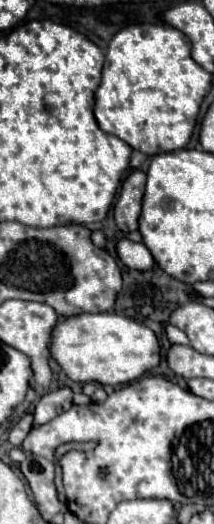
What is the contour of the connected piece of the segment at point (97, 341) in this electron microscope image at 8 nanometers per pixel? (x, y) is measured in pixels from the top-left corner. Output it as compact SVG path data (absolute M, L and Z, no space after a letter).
M115 312L77 314L57 322L51 332L49 354L71 380L109 386L137 380L143 372L155 368L161 358L153 330L143 321Z

